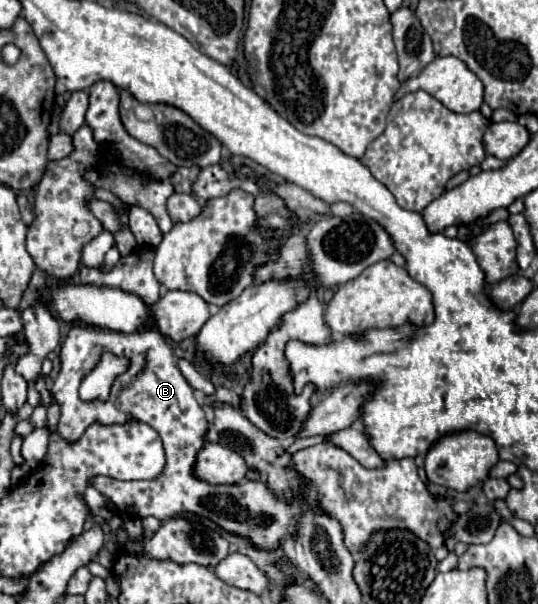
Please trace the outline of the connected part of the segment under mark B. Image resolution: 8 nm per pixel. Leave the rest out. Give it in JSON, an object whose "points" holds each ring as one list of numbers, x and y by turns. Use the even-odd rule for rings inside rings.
{"points":[[74,324,66,338,64,338,64,352,60,350,60,372,58,378,54,380,54,396,62,408,62,416,58,422,58,434,70,442,74,442,76,438,80,438,80,434,92,424,92,422,104,422,104,424,112,424,112,422,126,422,128,418,136,418,148,426,152,426,158,436,164,442,164,450,166,450,166,466,164,472,156,478,156,480,132,480,132,482,120,482,120,480,112,480,112,478,94,478,92,486,96,490,100,490,112,504,116,504,118,510,134,514,134,516,156,516,158,520,164,520,168,516,178,516,180,512,192,512,198,516,206,516,212,522,216,522,218,526,222,526,228,532,246,536,252,540,254,546,264,548,264,550,272,550,282,542,282,534,288,534,288,526,296,526,296,514,300,514,298,504,288,504,288,502,276,502,276,498,272,498,272,490,268,490,268,486,264,486,264,482,252,482,246,480,244,484,228,484,228,486,212,486,208,482,202,482,198,478,192,476,192,466,196,460,196,454,200,450,200,446,204,446,204,434,208,430,208,420,206,414,202,410,202,406,196,402,196,398,192,396,192,386,184,380,184,376,180,374,178,366,176,366,176,358,170,350,170,346,166,344,166,338,158,332,158,328,154,324,148,324,136,332,116,332,116,330,108,330,108,328,100,328,100,326,88,326,88,324],[144,348,144,358,146,364,142,368,142,372,138,372,126,386,120,388,116,402,114,398,108,398,106,402,102,400,90,400,84,402,78,396,78,388,80,382,84,380,84,376,100,362,100,356,104,352,110,352,114,356,120,358,128,358,134,360,138,354,136,350]]}

